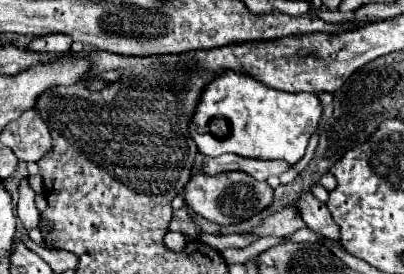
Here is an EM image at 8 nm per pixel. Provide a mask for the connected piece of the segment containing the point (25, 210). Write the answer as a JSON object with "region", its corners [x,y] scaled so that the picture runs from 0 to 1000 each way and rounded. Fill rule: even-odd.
{"region":[[[67,653],[52,661],[47,675],[47,741],[42,741],[42,785],[62,836],[82,836],[97,821],[97,763],[82,741],[82,690],[67,675]]]}

